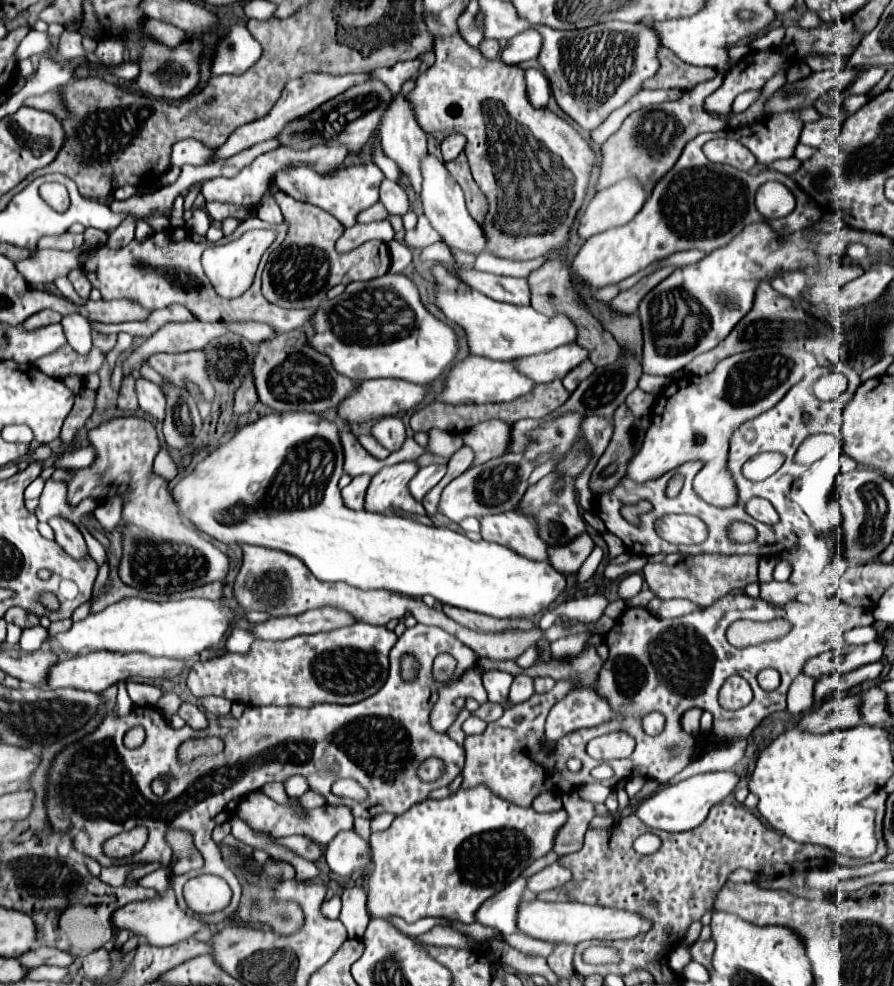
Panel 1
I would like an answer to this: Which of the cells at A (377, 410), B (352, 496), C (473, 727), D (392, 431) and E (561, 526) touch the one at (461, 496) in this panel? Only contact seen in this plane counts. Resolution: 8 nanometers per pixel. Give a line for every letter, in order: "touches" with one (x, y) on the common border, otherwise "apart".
A: apart
B: apart
C: apart
D: apart
E: touches (522, 496)

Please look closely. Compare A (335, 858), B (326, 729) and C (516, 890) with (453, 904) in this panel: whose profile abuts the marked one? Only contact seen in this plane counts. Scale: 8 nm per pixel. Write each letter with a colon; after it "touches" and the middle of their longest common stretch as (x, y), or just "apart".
A: touches (371, 860)
B: touches (411, 806)
C: touches (493, 895)

